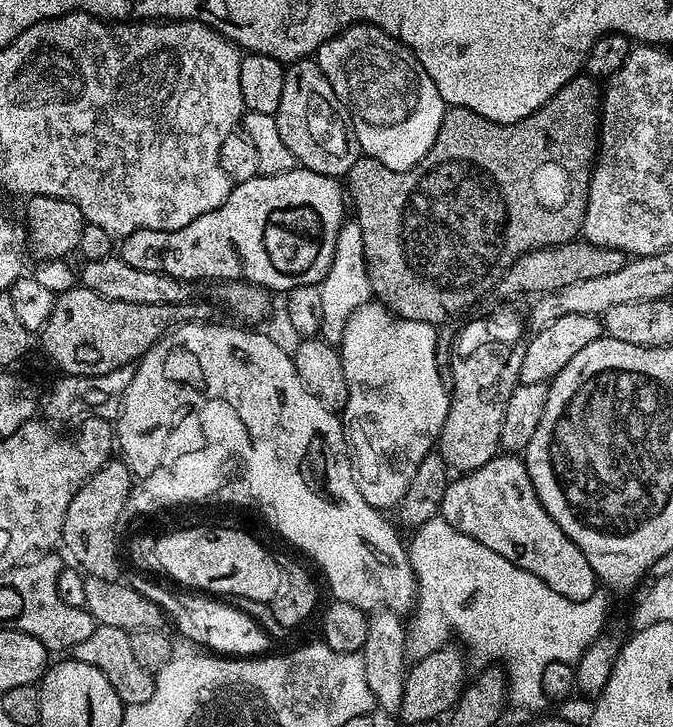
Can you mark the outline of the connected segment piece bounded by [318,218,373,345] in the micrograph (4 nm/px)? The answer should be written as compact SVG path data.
M345 219L343 226L340 227L334 258L330 262L330 270L318 287L322 294L322 326L319 335L329 344L339 345L350 314L354 314L354 310L358 310L363 304L369 303L373 299L362 246L362 226L358 226L356 219Z

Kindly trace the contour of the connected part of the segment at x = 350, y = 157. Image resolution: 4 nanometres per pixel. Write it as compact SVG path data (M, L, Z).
M315 59L294 60L285 67L282 102L278 102L275 117L282 142L286 142L290 154L294 154L301 168L344 178L362 155L360 145L352 134L351 123Z

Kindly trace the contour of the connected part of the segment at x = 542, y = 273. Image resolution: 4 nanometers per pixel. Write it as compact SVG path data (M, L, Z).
M583 238L571 240L554 248L536 248L519 262L495 285L494 292L500 296L520 296L523 292L543 294L560 292L564 286L574 282L586 282L586 278L603 278L605 274L618 274L622 254L613 248L590 244Z

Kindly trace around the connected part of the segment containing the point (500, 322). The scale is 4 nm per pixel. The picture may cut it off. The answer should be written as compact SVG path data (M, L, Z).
M492 312L472 320L456 336L452 344L452 376L450 372L450 399L446 422L440 431L438 451L449 469L467 474L486 466L501 451L500 435L506 414L506 402L520 383L520 367L524 357L524 324L516 312Z

